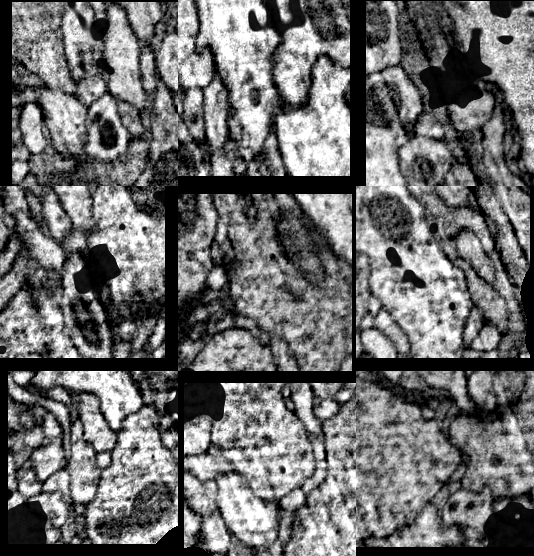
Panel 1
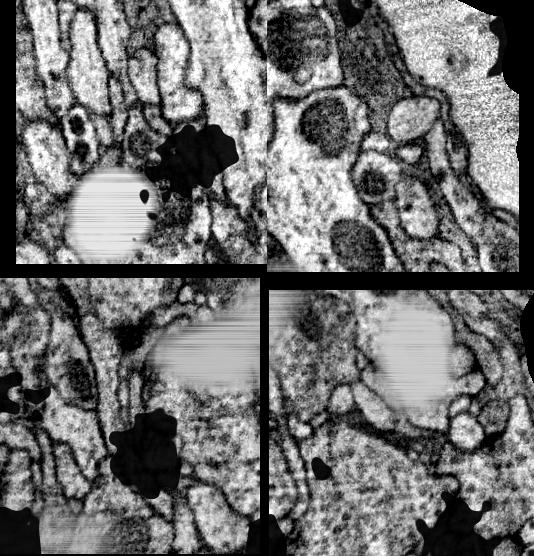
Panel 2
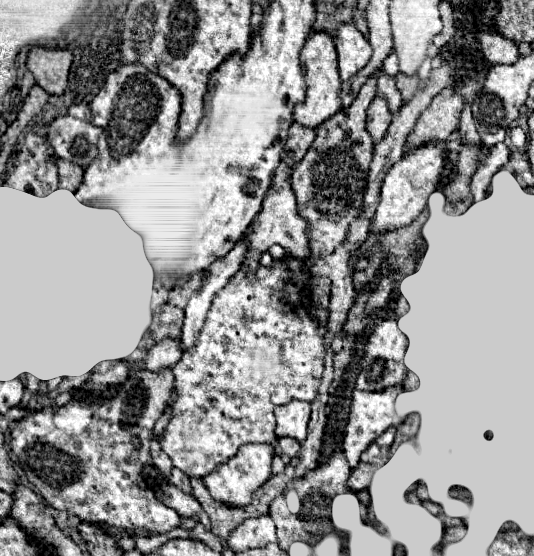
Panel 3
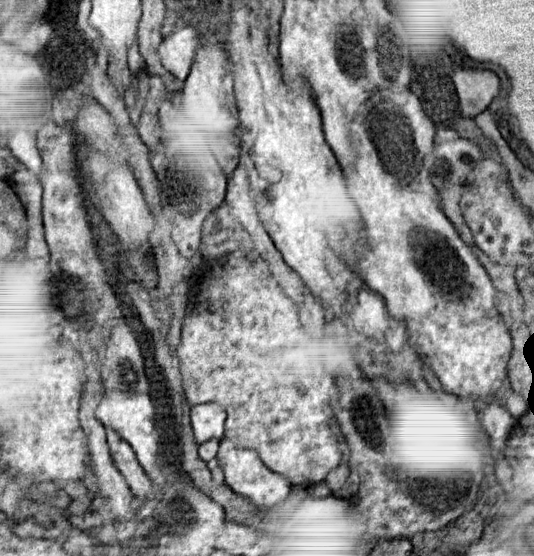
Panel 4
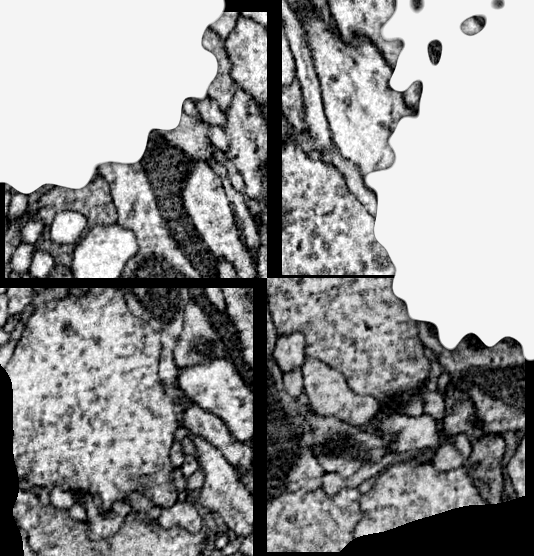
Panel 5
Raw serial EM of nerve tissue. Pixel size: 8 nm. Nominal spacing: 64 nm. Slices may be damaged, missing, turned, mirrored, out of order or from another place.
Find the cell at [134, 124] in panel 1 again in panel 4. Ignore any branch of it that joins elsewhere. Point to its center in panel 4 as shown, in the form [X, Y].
[122, 77]

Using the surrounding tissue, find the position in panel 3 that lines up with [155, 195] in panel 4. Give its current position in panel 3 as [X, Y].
[361, 196]

